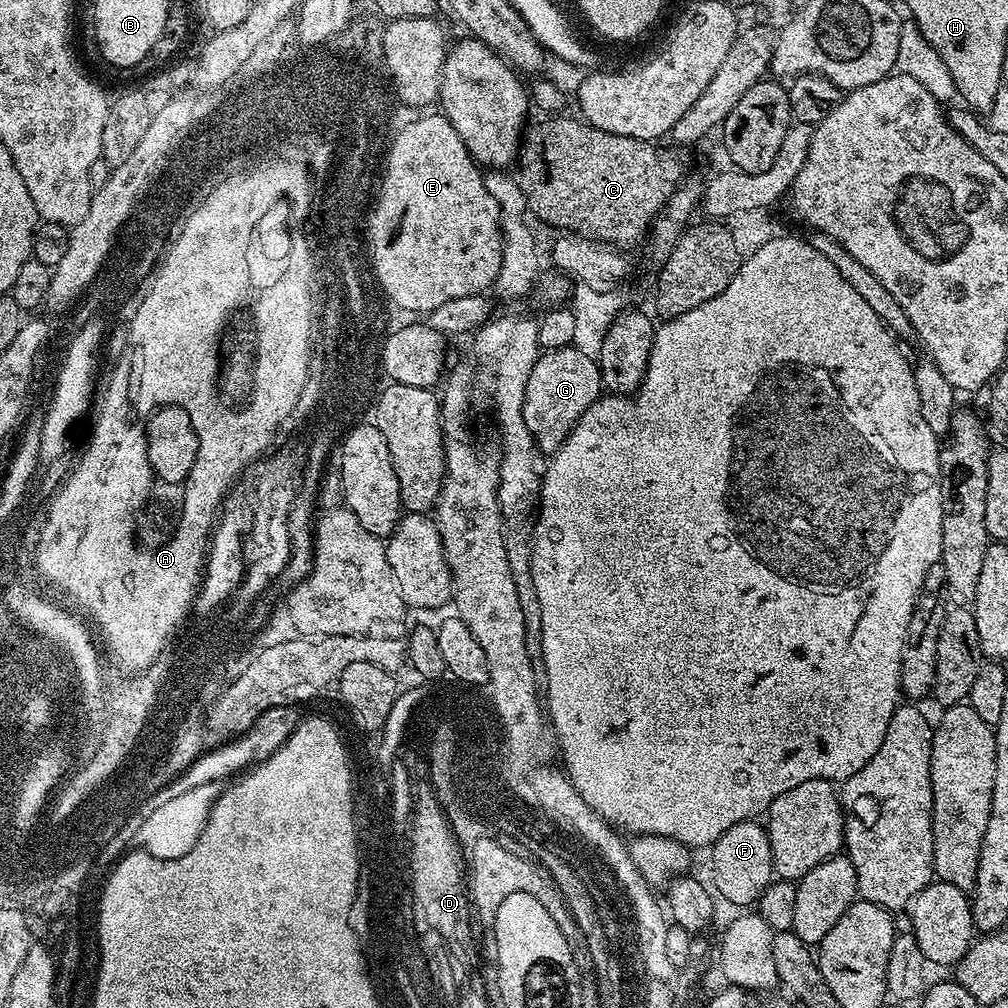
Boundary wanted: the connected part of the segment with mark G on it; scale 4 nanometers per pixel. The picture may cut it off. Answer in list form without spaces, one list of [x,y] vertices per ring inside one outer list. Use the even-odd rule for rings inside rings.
[[[577,346],[549,348],[541,351],[534,370],[526,382],[524,421],[541,453],[557,452],[572,427],[602,395],[600,365]]]

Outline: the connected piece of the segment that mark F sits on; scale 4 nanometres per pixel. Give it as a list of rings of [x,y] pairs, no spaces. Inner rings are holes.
[[[743,820],[742,822],[738,822],[738,824],[736,826],[730,826],[730,830],[726,830],[726,834],[722,834],[722,838],[718,838],[716,840],[716,843],[711,845],[711,848],[710,848],[710,853],[712,852],[712,880],[714,883],[716,883],[716,888],[715,888],[715,891],[718,893],[718,896],[719,896],[719,892],[720,891],[720,896],[722,899],[724,900],[729,900],[730,903],[732,904],[752,904],[752,905],[755,905],[757,903],[757,901],[759,901],[760,899],[760,895],[762,893],[764,893],[764,891],[766,890],[766,886],[768,884],[771,884],[773,879],[774,879],[774,873],[773,873],[773,870],[772,870],[772,851],[770,850],[770,838],[768,837],[768,830],[767,830],[767,827],[765,827],[765,825],[763,823],[760,823],[760,822],[757,822],[756,820]]]

